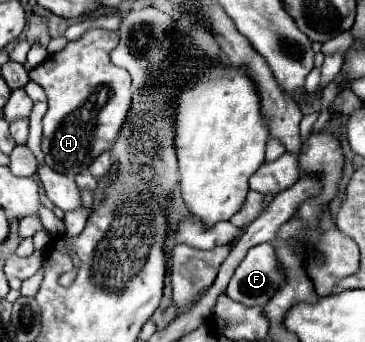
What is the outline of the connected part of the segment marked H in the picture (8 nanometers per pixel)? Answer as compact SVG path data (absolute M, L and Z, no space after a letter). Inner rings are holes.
M89 29L77 41L37 65L29 77L39 83L47 95L47 113L43 117L41 149L45 163L69 177L85 173L89 163L113 147L131 103L131 77L123 67L111 63L109 55L117 47L117 31Z

